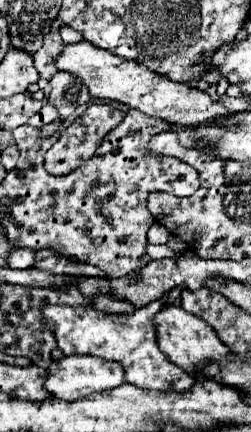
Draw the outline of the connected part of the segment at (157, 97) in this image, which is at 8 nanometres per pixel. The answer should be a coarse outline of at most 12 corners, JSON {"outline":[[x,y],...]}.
{"outline":[[82,40],[58,70],[94,98],[180,126],[226,120],[220,100]]}

